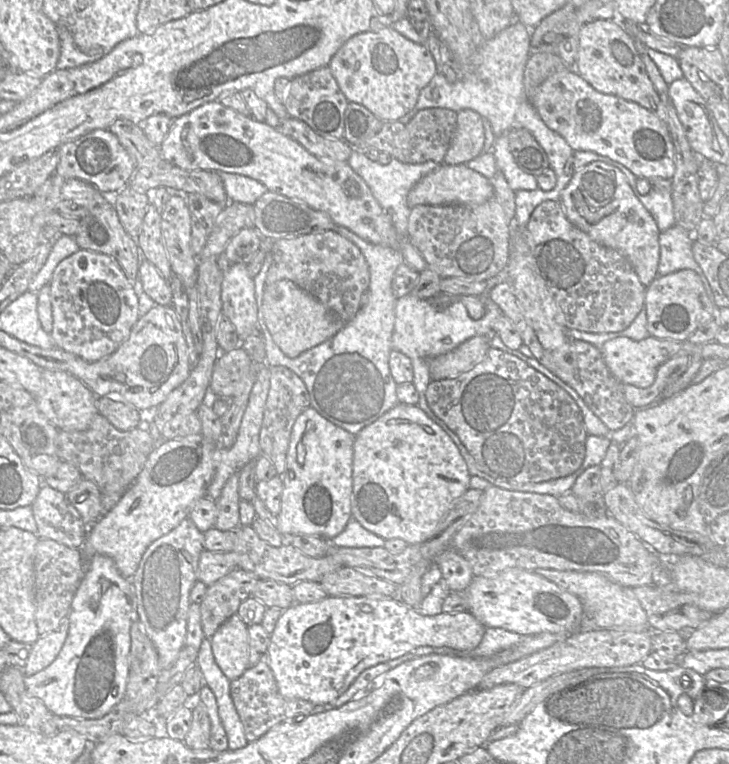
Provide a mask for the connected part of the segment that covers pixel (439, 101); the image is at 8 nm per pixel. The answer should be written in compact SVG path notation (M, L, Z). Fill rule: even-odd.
M515 20L494 38L481 41L469 68L459 77L457 72L455 82L448 82L442 74L437 72L420 91L414 108L398 120L406 124L417 112L427 108L447 108L455 112L471 109L490 123L495 136L501 136L513 128L528 130L545 151L549 167L556 175L556 185L550 191L537 188L515 192L515 217L512 221L514 229L526 229L532 212L542 202L559 200L563 189L575 172L573 169L574 150L561 135L546 126L526 94L523 77L525 64L531 53L530 37L530 30Z

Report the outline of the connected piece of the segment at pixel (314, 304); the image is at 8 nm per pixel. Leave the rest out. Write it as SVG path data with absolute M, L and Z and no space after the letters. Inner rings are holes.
M279 280L265 287L263 317L274 343L290 358L296 358L331 339L346 324L319 300L290 280Z

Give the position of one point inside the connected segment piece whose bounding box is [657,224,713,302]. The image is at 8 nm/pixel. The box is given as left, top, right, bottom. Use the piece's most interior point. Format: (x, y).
(675, 243)

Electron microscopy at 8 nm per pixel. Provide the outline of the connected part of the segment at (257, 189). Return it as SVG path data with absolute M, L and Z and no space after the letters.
M222 171L218 173L230 201L254 205L257 199L268 191L264 184L251 177Z

